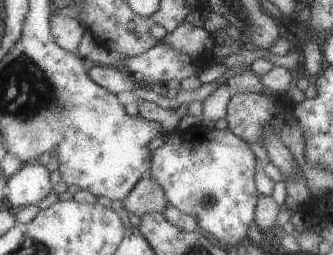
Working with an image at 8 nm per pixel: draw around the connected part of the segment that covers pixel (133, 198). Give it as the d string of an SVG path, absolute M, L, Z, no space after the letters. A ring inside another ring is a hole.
M145 175L136 185L127 198L123 201L125 209L133 215L142 217L145 213L159 213L167 209L169 203L165 198L165 191L155 179Z

